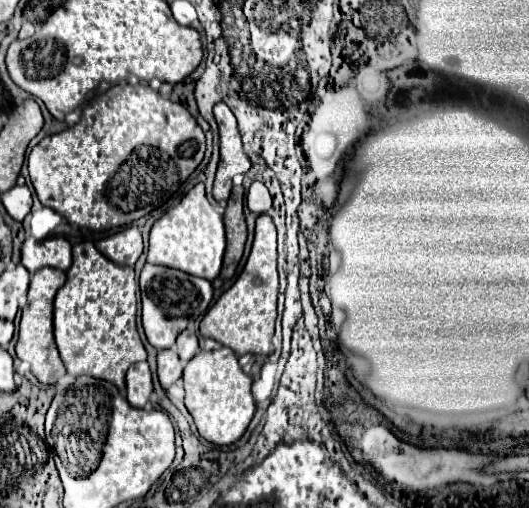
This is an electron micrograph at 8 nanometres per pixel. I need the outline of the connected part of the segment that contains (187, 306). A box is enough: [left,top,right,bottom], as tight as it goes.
[141,264,213,350]

